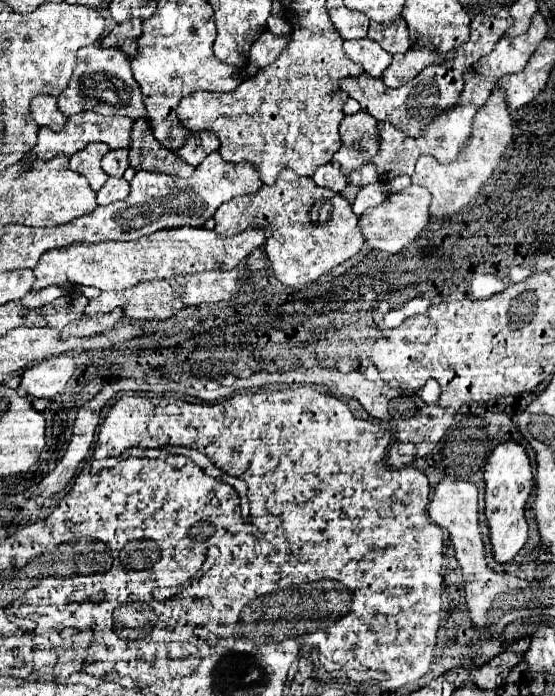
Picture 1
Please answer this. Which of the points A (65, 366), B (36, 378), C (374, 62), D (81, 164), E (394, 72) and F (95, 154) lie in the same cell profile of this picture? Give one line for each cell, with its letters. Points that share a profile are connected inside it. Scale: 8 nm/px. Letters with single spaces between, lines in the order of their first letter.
A B
C
D F
E

